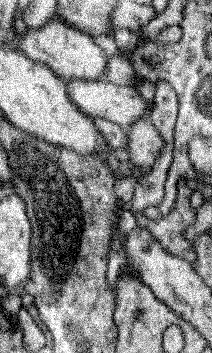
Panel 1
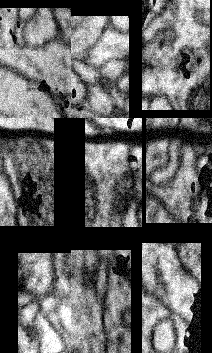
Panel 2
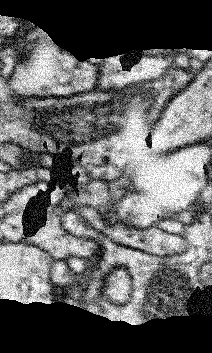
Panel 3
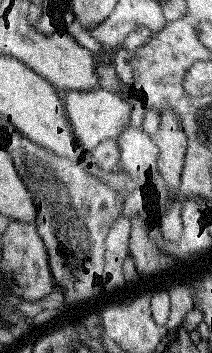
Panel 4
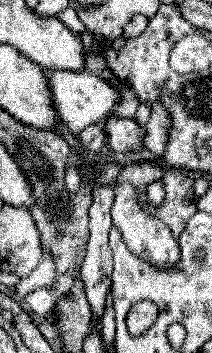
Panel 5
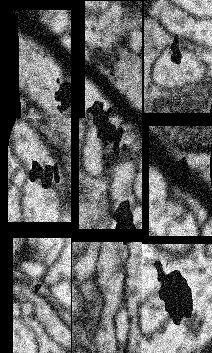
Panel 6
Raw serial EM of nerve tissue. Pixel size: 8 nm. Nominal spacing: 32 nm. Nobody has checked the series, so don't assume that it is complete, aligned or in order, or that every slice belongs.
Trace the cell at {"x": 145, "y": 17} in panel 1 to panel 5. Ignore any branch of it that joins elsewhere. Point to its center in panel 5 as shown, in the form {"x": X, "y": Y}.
{"x": 108, "y": 22}

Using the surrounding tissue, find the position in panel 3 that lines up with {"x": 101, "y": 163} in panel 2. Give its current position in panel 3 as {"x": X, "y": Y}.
{"x": 101, "y": 155}

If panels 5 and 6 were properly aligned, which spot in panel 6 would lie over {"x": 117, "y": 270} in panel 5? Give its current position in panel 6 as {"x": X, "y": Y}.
{"x": 132, "y": 262}

